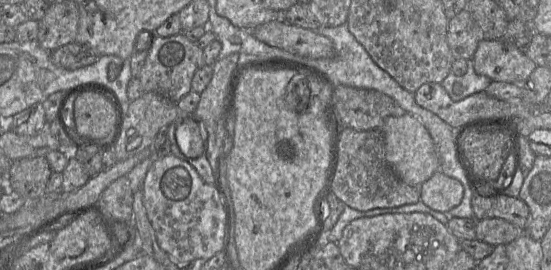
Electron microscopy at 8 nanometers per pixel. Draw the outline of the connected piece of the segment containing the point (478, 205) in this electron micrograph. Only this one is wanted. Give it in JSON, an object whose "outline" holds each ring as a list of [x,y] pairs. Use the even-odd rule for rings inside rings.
{"outline":[[[472,191],[472,209],[477,220],[501,218],[525,229],[530,209],[519,197],[502,195],[488,198]]]}

